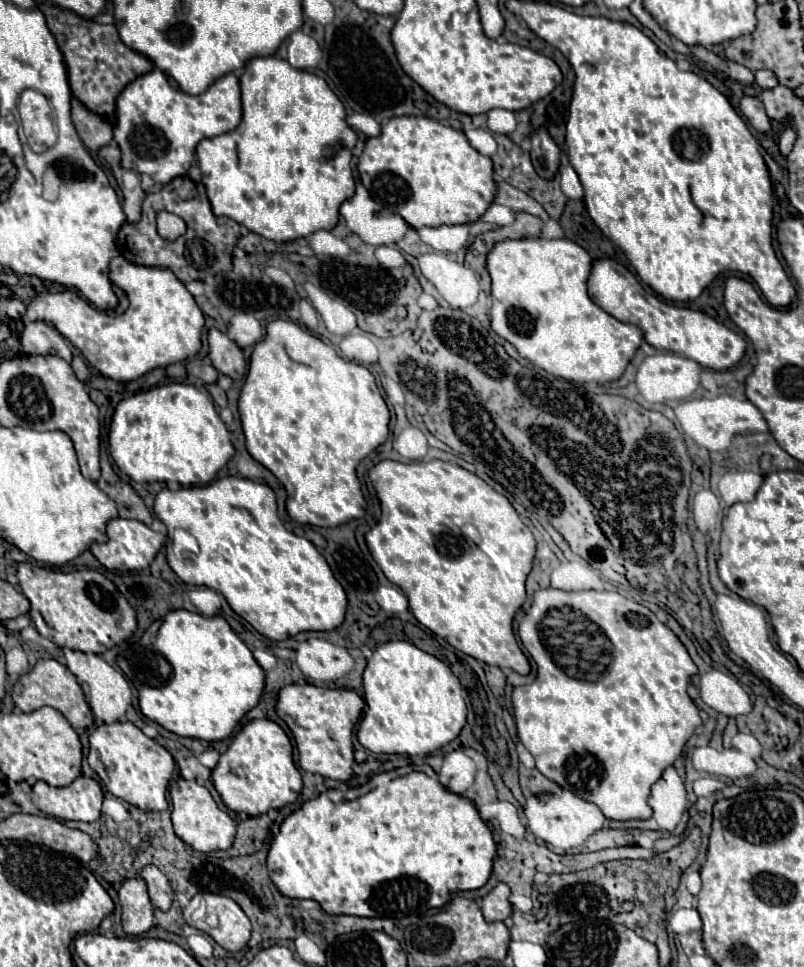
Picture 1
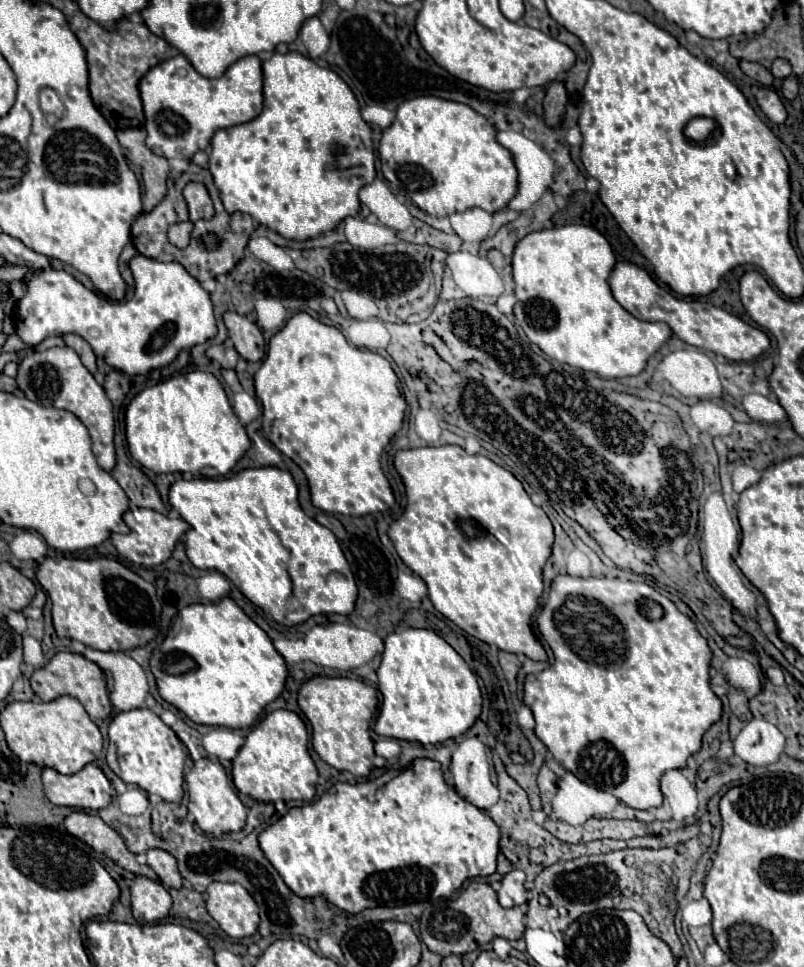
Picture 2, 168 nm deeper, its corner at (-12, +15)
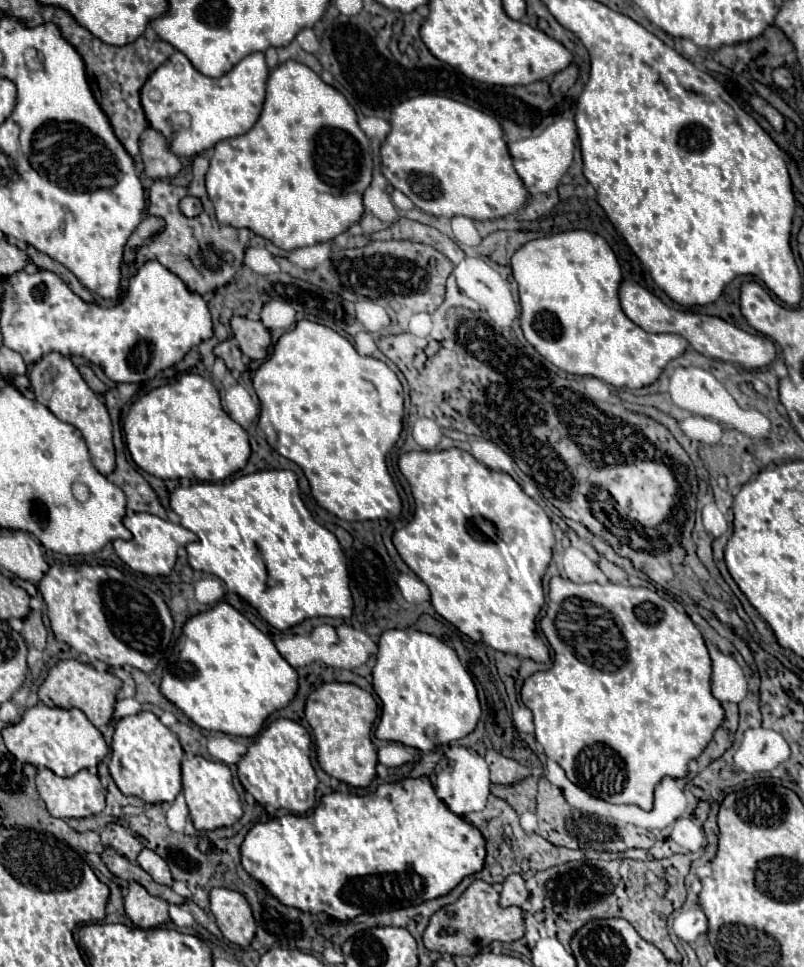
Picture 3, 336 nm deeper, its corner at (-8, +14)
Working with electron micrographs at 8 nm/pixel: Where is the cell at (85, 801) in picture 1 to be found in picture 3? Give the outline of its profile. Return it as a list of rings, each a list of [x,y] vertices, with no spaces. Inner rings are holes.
[[[38,769],[36,787],[52,817],[90,817],[90,815],[98,815],[104,809],[102,783],[98,775],[90,773],[88,769],[82,769],[72,777],[58,777],[50,769]]]

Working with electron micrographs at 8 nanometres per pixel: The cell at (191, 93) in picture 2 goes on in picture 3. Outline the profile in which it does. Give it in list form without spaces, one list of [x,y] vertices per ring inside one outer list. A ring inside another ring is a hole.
[[[174,51],[174,55],[144,83],[142,107],[150,127],[160,131],[170,141],[170,149],[176,155],[194,157],[206,149],[212,149],[218,141],[246,133],[258,121],[264,103],[266,79],[268,67],[264,53],[252,53],[220,79],[212,79],[202,75],[184,53]],[[184,115],[190,123],[178,125],[176,117]]]

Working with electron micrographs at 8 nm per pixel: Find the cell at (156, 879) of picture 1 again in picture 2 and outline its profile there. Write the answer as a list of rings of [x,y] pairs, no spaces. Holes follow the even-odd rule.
[[[148,850],[148,866],[158,874],[160,882],[168,888],[176,888],[180,890],[182,888],[182,876],[178,872],[178,866],[176,866],[176,858],[166,852],[166,850]]]

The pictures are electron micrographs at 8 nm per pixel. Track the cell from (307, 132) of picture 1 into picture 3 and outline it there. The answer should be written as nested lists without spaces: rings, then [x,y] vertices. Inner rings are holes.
[[[286,61],[270,73],[260,119],[248,133],[220,141],[214,147],[206,173],[206,189],[218,223],[246,227],[284,251],[332,241],[356,225],[364,213],[362,195],[370,181],[372,157],[368,155],[368,137],[358,127],[354,109],[342,93],[326,85],[310,67],[296,61]]]

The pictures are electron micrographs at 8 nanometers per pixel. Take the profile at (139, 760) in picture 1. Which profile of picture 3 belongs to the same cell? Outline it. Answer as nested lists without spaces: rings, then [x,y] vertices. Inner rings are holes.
[[[142,711],[132,717],[124,717],[112,741],[112,759],[110,759],[110,775],[118,789],[126,797],[138,797],[144,803],[172,803],[176,795],[182,791],[181,763],[184,750],[176,733],[172,733],[160,719],[150,713]]]

